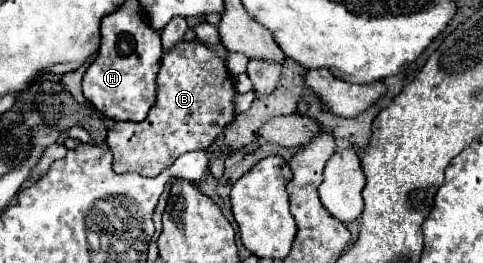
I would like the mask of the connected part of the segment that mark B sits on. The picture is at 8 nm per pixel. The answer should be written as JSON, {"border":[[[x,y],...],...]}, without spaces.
{"border":[[[181,41],[173,49],[165,49],[161,57],[161,71],[157,75],[157,103],[149,115],[139,123],[117,121],[107,133],[107,145],[113,153],[113,171],[129,173],[135,171],[143,177],[155,177],[163,169],[171,167],[173,161],[187,151],[209,151],[217,135],[235,119],[235,87],[221,55],[205,45],[203,41]]]}

